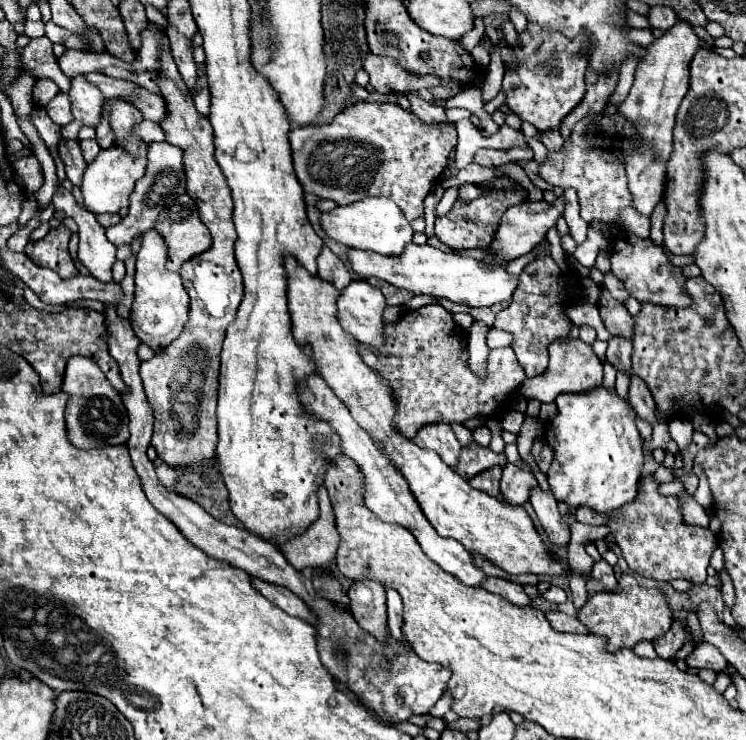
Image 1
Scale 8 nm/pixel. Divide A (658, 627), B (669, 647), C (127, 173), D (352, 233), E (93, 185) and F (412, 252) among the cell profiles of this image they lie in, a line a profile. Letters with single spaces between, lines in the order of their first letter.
A
B
C E
D
F

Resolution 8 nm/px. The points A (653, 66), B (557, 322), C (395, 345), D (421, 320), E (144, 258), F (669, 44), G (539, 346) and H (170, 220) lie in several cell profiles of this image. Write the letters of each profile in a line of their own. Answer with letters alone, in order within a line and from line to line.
A F
B G
C D
E
H

